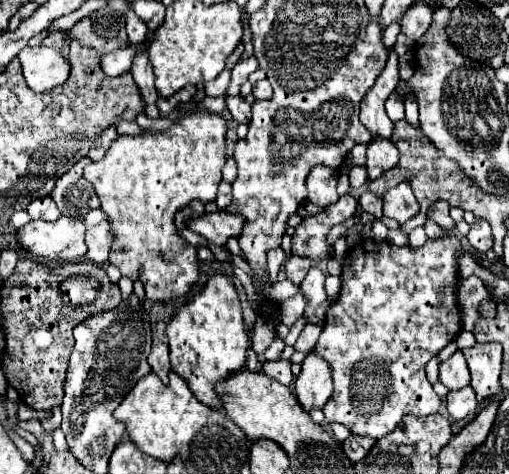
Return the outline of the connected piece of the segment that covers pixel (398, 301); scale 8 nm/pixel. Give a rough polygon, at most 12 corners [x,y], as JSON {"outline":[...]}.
{"outline":[[454,230],[362,240],[314,352],[326,422],[380,440],[438,412]]}

